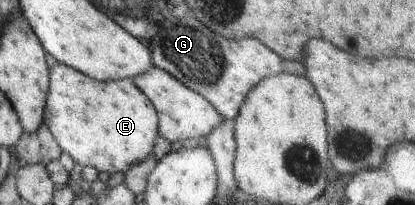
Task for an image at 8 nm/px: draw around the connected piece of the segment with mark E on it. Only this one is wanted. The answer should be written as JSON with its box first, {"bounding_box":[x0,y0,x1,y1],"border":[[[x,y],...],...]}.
{"bounding_box":[43,64,159,174],"border":[[[64,64],[49,68],[49,91],[44,109],[43,122],[60,145],[62,152],[69,154],[82,166],[92,166],[108,174],[125,173],[133,164],[142,162],[152,154],[158,136],[159,118],[149,98],[130,80],[99,81],[86,74],[72,70]]]}

